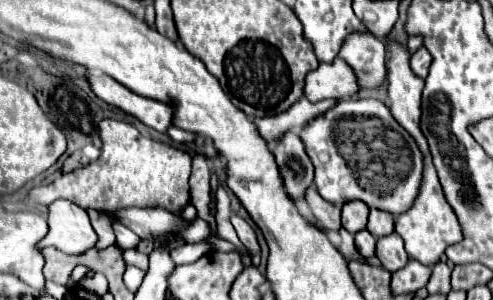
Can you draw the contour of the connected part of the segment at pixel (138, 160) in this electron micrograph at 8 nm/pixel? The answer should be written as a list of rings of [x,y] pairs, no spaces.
[[[103,120],[99,124],[99,134],[101,134],[101,140],[103,140],[103,152],[101,156],[79,168],[79,170],[73,170],[69,174],[63,174],[61,178],[57,178],[53,184],[49,186],[39,186],[39,188],[33,188],[29,192],[29,196],[33,196],[39,204],[51,204],[53,200],[57,198],[65,198],[65,200],[73,200],[77,206],[81,206],[83,210],[99,210],[99,212],[115,212],[115,210],[121,210],[121,208],[131,208],[131,206],[137,206],[137,208],[153,208],[153,206],[163,206],[175,214],[179,214],[179,210],[189,204],[189,172],[191,172],[192,158],[189,153],[183,149],[173,148],[169,144],[163,144],[163,142],[155,142],[151,138],[145,138],[137,132],[135,126],[127,124],[127,122],[121,122],[121,120]]]

